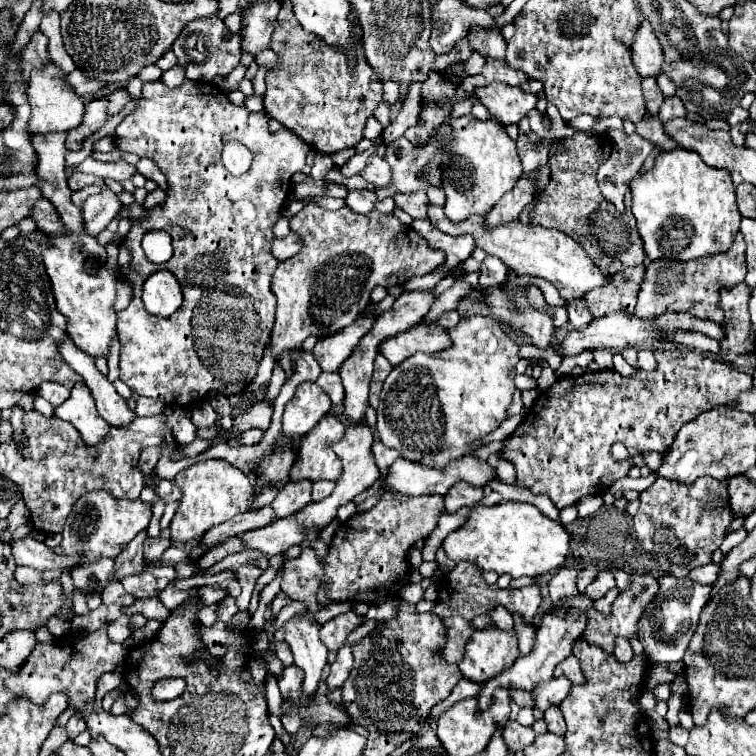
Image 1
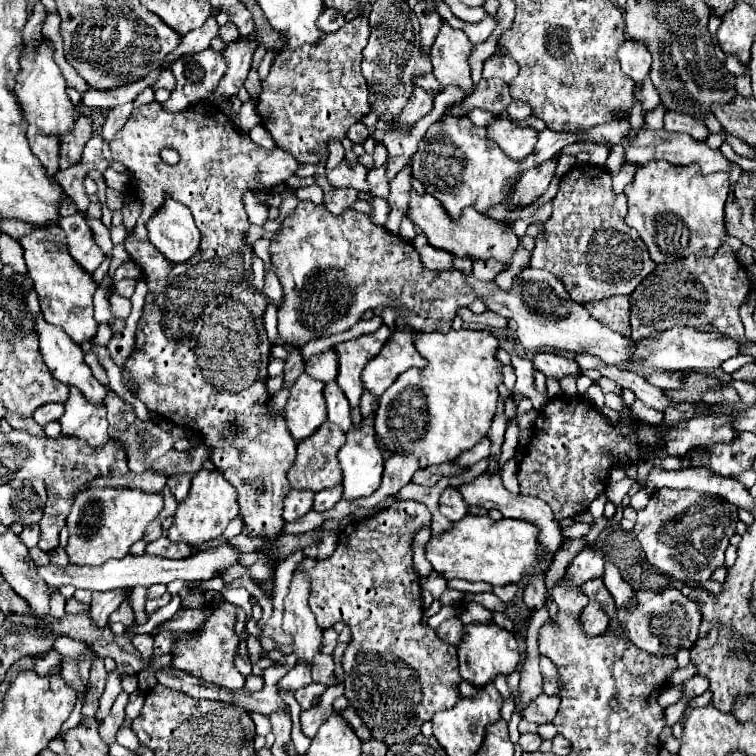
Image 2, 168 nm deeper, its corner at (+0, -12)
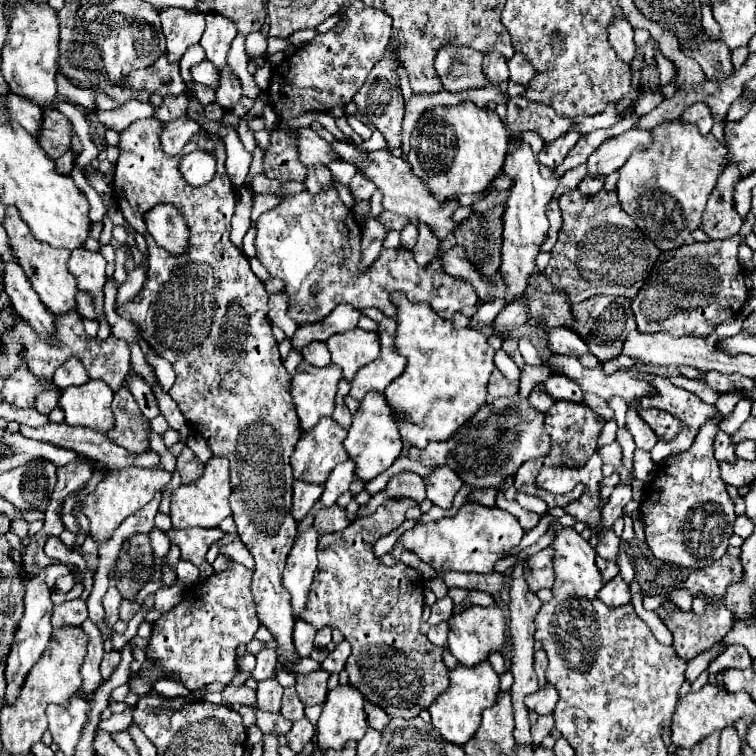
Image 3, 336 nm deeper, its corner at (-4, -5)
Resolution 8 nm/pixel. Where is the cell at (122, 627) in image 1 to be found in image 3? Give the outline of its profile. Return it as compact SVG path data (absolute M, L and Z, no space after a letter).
M118 651L106 653L100 665L100 672L104 680L107 680L118 666L120 663L120 656Z

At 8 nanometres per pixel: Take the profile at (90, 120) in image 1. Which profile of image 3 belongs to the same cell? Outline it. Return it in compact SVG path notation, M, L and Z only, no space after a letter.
M44 107L44 125L38 133L38 141L48 157L58 159L70 149L70 131L72 125L58 109Z

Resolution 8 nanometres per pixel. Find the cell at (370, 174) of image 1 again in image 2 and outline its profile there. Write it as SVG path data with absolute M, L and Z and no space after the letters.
M342 162L340 166L336 166L332 172L326 174L330 184L336 188L356 188L360 192L370 192L368 188L368 168L364 168L362 164L354 164L348 166L346 162Z

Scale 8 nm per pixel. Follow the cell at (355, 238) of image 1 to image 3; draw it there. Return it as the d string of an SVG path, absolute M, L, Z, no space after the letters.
M336 189L310 195L308 191L284 197L272 211L260 215L256 223L256 257L286 285L288 317L298 325L322 321L336 305L350 303L354 309L376 307L388 317L396 317L390 303L392 291L404 291L412 303L428 301L436 305L442 319L452 319L466 305L476 305L478 295L466 281L442 271L438 261L420 267L404 247L382 249L380 257L366 271L358 269L362 229L354 213L344 207Z

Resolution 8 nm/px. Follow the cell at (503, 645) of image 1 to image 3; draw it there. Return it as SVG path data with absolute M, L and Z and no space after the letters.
M480 605L464 607L460 613L456 613L448 619L448 625L450 625L448 649L462 665L472 667L480 661L486 661L488 653L502 651L502 647L504 647L506 619L504 619L504 613L498 605L492 605L492 607L480 607Z

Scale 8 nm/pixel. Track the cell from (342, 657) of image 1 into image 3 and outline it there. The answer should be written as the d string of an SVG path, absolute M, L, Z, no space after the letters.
M304 717L300 721L296 721L292 725L292 729L286 733L286 741L288 741L288 747L294 751L294 753L300 753L304 749L304 745L312 739L312 733L314 733L314 727L312 723Z

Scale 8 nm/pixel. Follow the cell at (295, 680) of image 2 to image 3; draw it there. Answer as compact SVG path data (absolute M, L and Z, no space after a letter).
M296 621L294 625L294 647L298 651L300 657L308 657L310 651L314 649L314 635L316 635L316 629L306 623L306 621Z

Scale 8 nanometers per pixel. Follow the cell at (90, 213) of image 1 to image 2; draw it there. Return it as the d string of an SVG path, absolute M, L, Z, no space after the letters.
M80 214L60 218L60 228L66 232L66 242L72 258L86 270L94 272L104 262L104 252L94 240L94 232Z

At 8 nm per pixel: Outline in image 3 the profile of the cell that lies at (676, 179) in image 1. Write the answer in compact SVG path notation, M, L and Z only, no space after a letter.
M666 121L664 125L658 125L652 133L652 145L648 149L636 151L628 157L624 167L618 169L620 179L616 183L616 193L620 207L636 221L636 227L648 233L652 237L654 245L662 251L682 247L684 243L692 243L690 233L700 227L702 211L706 207L706 201L716 187L716 181L722 173L722 167L726 163L726 147L714 137L714 135L700 135L696 125L686 121Z

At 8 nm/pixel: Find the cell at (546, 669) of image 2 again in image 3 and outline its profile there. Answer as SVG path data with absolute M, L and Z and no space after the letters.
M538 645L538 649L534 651L534 671L536 671L536 675L538 675L538 683L540 683L542 687L546 685L546 677L544 677L546 665L548 665L548 657L546 657L544 649L540 649L540 645Z

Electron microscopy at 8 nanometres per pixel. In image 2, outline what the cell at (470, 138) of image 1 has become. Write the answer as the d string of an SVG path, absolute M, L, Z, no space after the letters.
M462 116L462 118L446 118L442 122L436 122L428 128L426 136L418 142L418 152L414 154L414 178L424 182L426 192L436 196L444 204L444 210L452 220L460 218L460 212L468 206L476 208L478 212L486 212L490 206L502 204L508 196L506 192L506 182L508 178L514 178L516 174L524 174L530 168L540 166L548 158L552 158L556 152L560 152L566 144L574 144L580 140L592 140L592 142L610 142L618 144L626 134L630 132L630 122L612 122L612 124L602 124L578 134L570 132L552 132L546 128L540 132L538 138L538 148L526 158L526 160L512 160L508 158L494 140L486 136L484 128L472 126L472 122Z

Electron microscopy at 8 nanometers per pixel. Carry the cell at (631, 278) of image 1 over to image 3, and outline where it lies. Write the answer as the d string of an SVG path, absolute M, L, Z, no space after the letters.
M604 295L592 297L592 299L586 299L578 305L572 305L572 313L576 313L576 325L572 325L572 331L576 331L586 341L588 351L600 363L616 359L622 353L624 337L636 329L630 301L626 297L604 297Z

